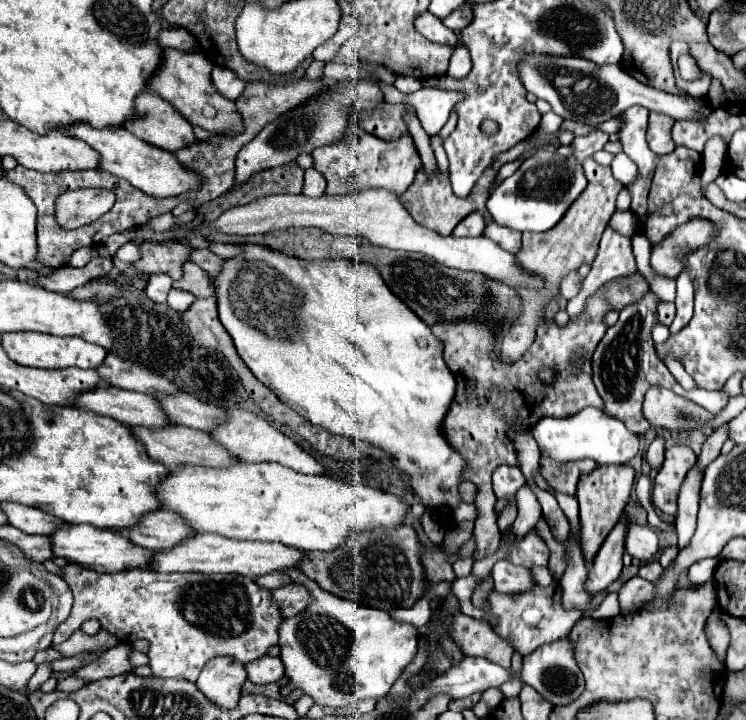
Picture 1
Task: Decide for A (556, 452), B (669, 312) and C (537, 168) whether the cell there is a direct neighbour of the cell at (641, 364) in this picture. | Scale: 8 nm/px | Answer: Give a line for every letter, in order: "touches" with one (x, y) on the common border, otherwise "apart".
A: touches (621, 421)
B: touches (657, 312)
C: apart

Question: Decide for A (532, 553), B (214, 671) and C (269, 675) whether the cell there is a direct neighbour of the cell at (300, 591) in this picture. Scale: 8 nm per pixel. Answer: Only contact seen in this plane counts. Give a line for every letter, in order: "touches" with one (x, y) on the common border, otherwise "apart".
A: apart
B: apart
C: apart

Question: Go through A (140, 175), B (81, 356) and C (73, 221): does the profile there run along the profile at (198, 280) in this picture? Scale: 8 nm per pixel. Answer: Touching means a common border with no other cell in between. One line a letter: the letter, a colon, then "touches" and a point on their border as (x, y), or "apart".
A: apart
B: apart
C: apart

